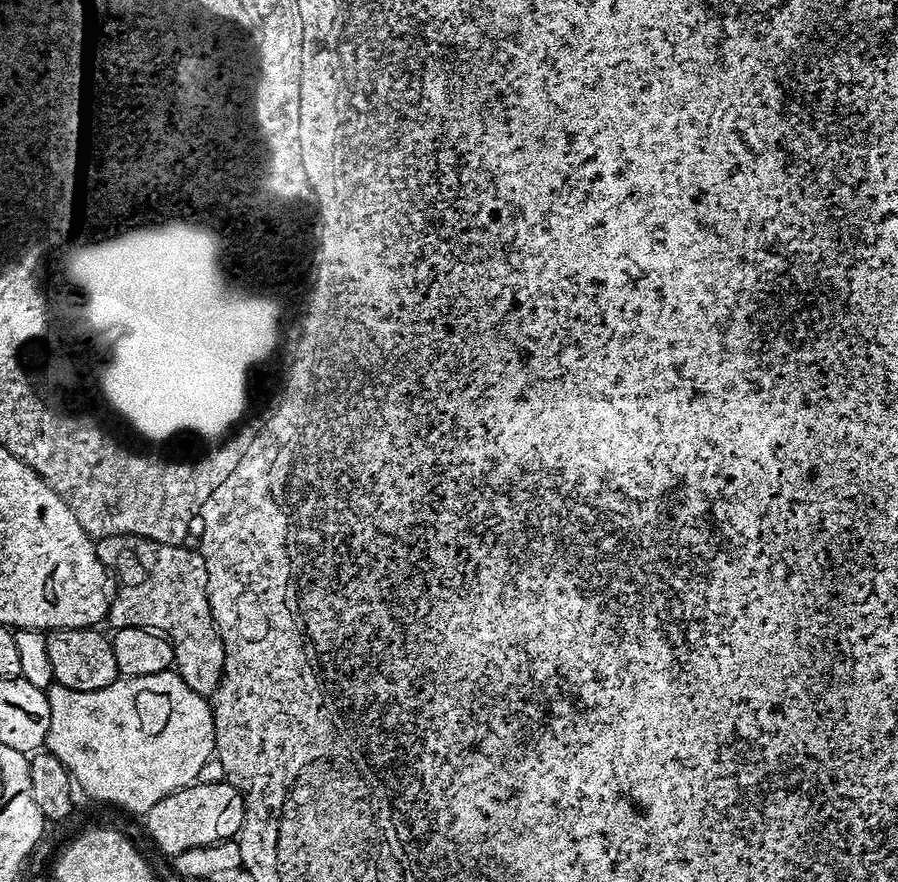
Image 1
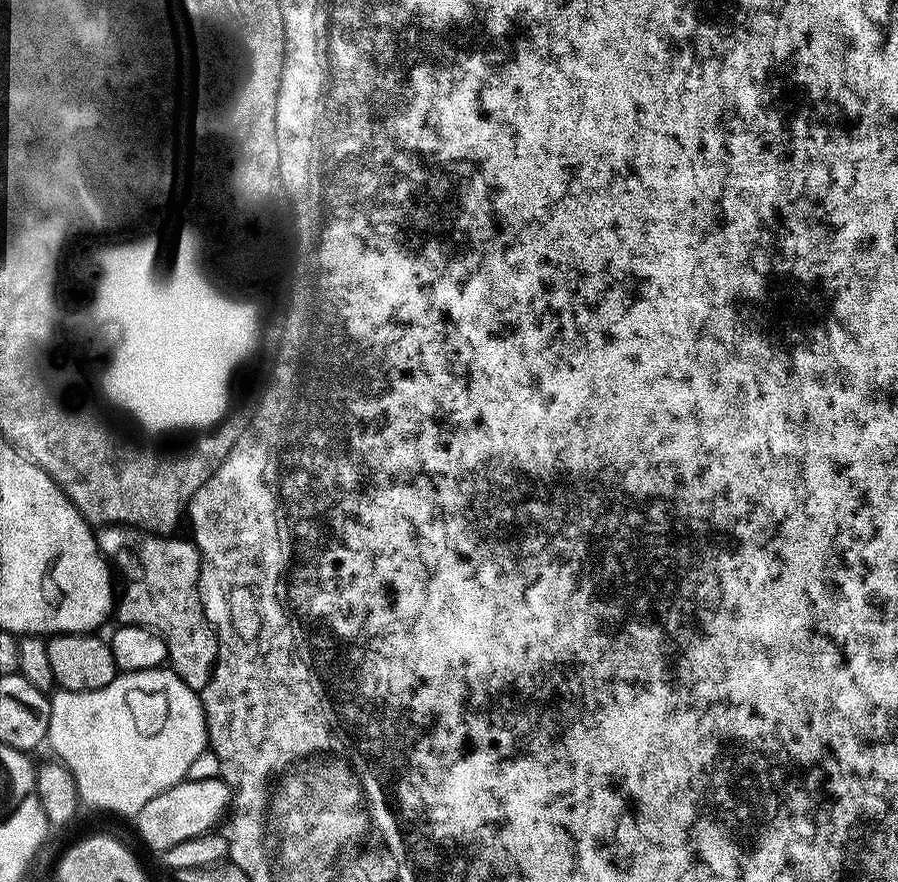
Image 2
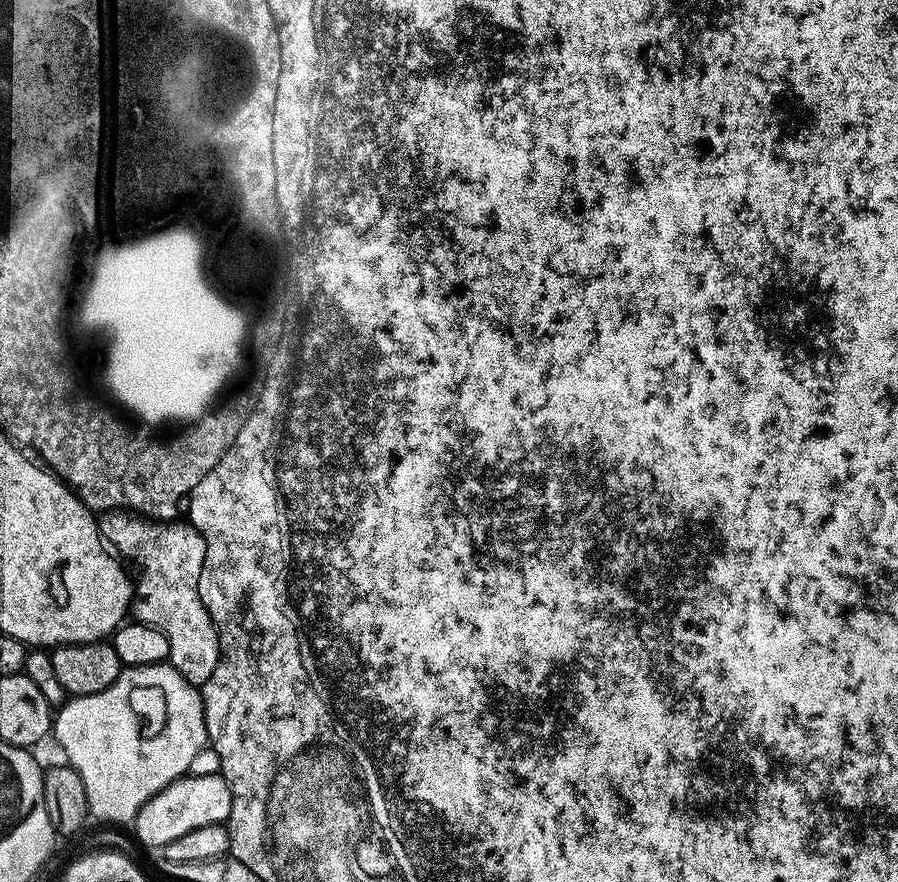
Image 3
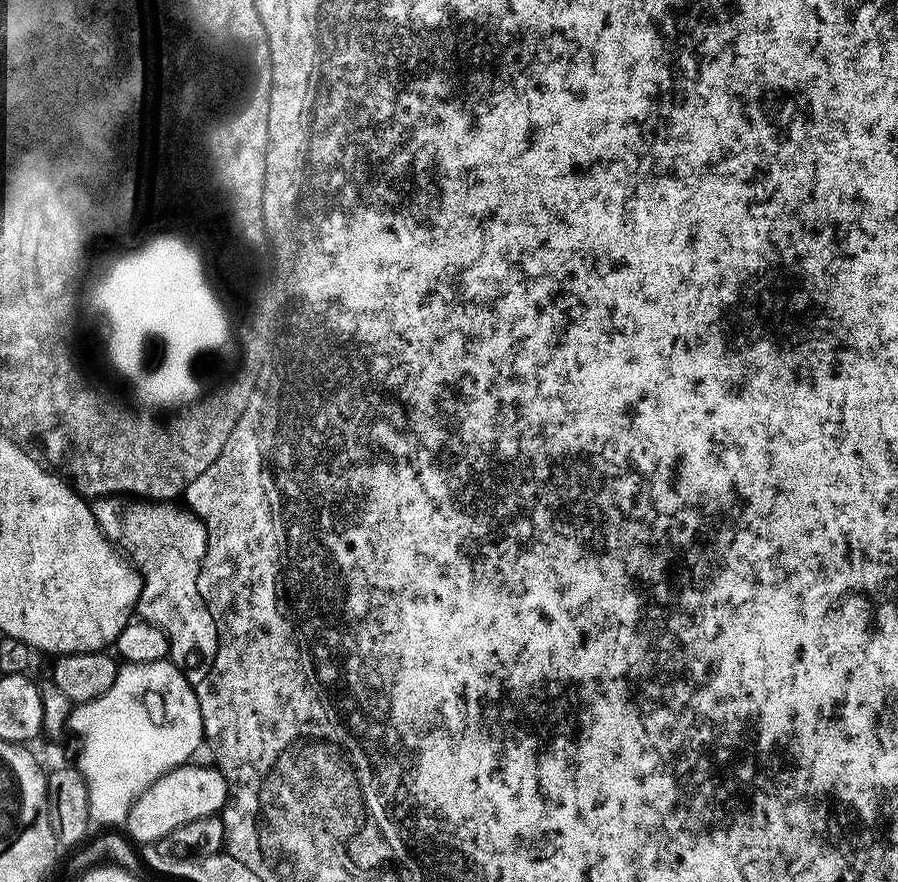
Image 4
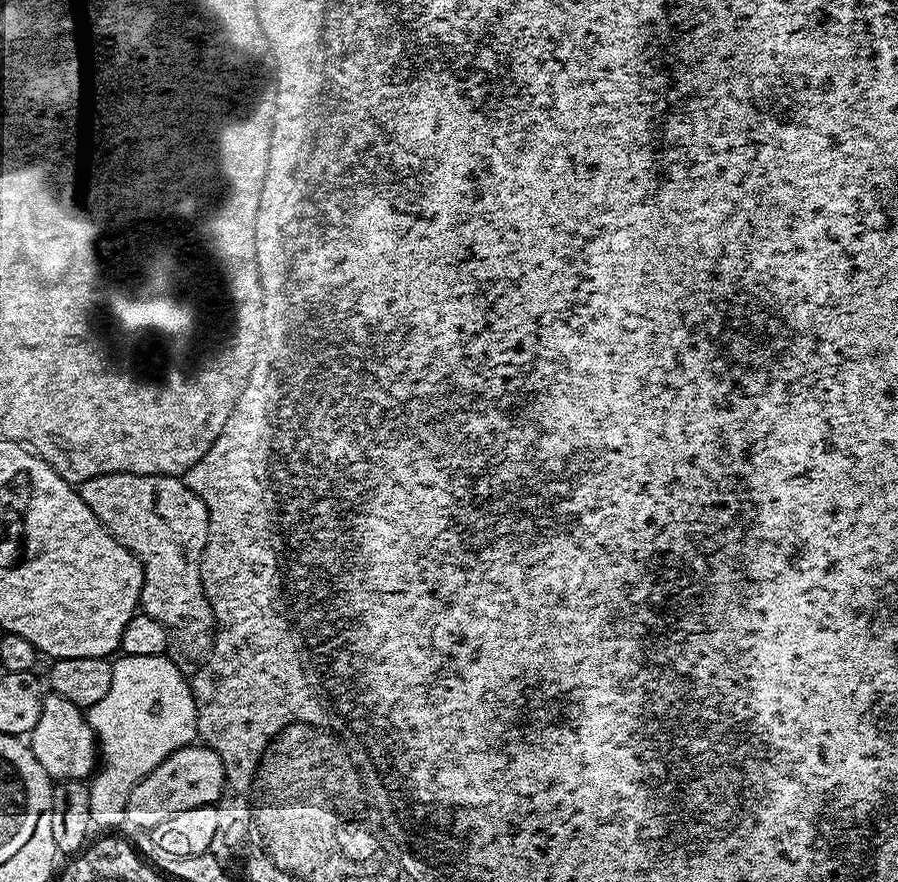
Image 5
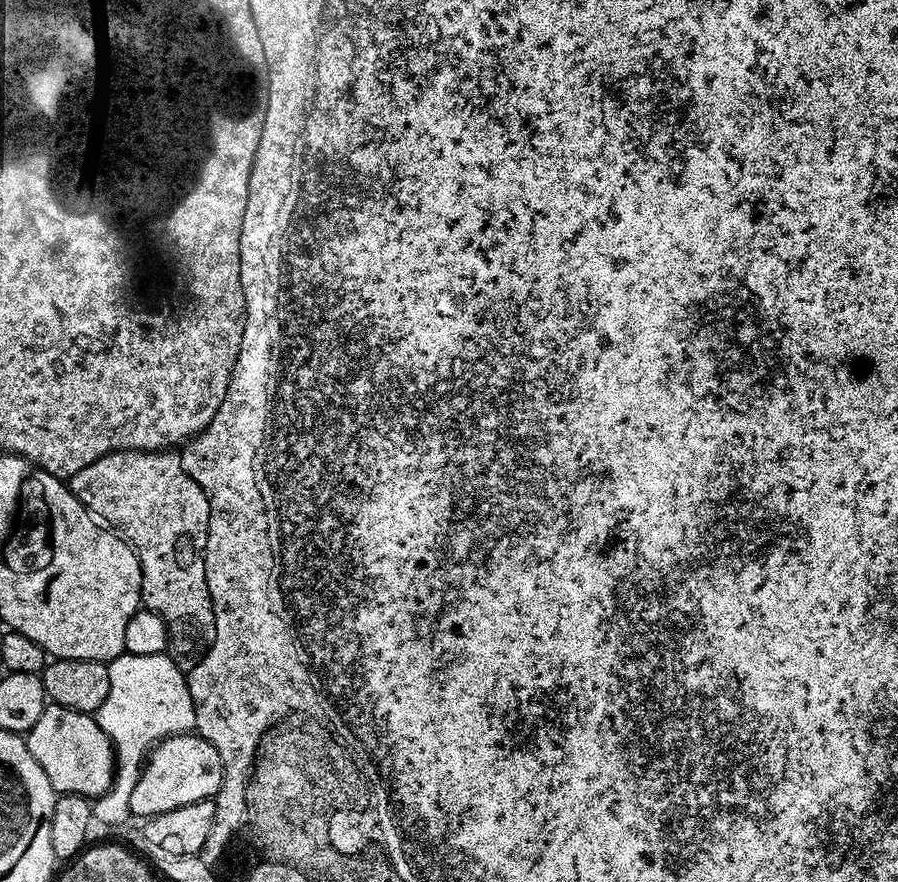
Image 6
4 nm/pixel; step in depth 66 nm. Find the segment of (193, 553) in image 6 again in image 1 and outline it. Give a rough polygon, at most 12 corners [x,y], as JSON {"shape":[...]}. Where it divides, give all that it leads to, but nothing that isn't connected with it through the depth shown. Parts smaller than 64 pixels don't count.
{"shape":[[102,536],[120,579],[107,623],[172,644],[199,696],[224,675],[224,643],[199,551]]}

